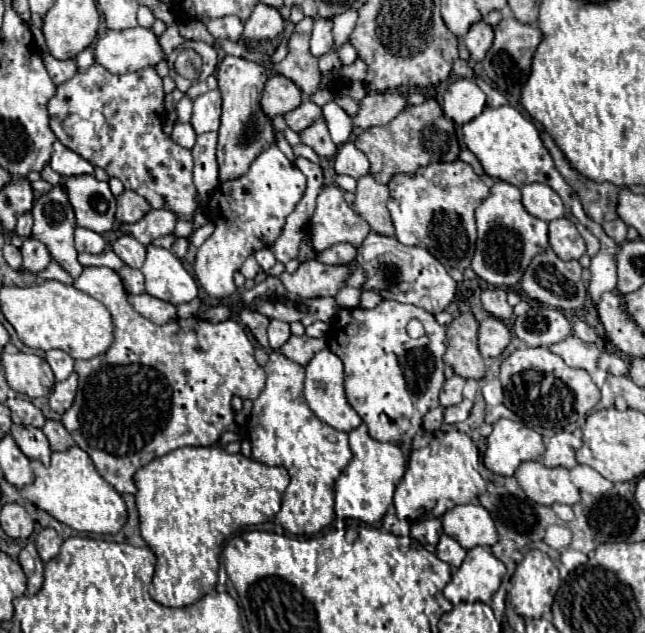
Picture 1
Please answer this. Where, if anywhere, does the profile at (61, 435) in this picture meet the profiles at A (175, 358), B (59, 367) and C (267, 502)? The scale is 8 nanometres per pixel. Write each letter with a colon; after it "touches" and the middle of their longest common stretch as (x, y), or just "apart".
A: touches (68, 431)
B: apart
C: apart

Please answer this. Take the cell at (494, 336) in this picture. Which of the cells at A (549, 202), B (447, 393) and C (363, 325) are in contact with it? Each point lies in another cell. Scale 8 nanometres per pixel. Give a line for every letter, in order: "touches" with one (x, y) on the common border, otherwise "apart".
A: apart
B: apart
C: apart

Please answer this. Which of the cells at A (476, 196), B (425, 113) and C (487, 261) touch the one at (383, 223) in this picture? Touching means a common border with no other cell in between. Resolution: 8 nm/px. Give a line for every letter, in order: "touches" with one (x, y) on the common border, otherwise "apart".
A: touches (389, 210)
B: touches (377, 180)
C: apart

